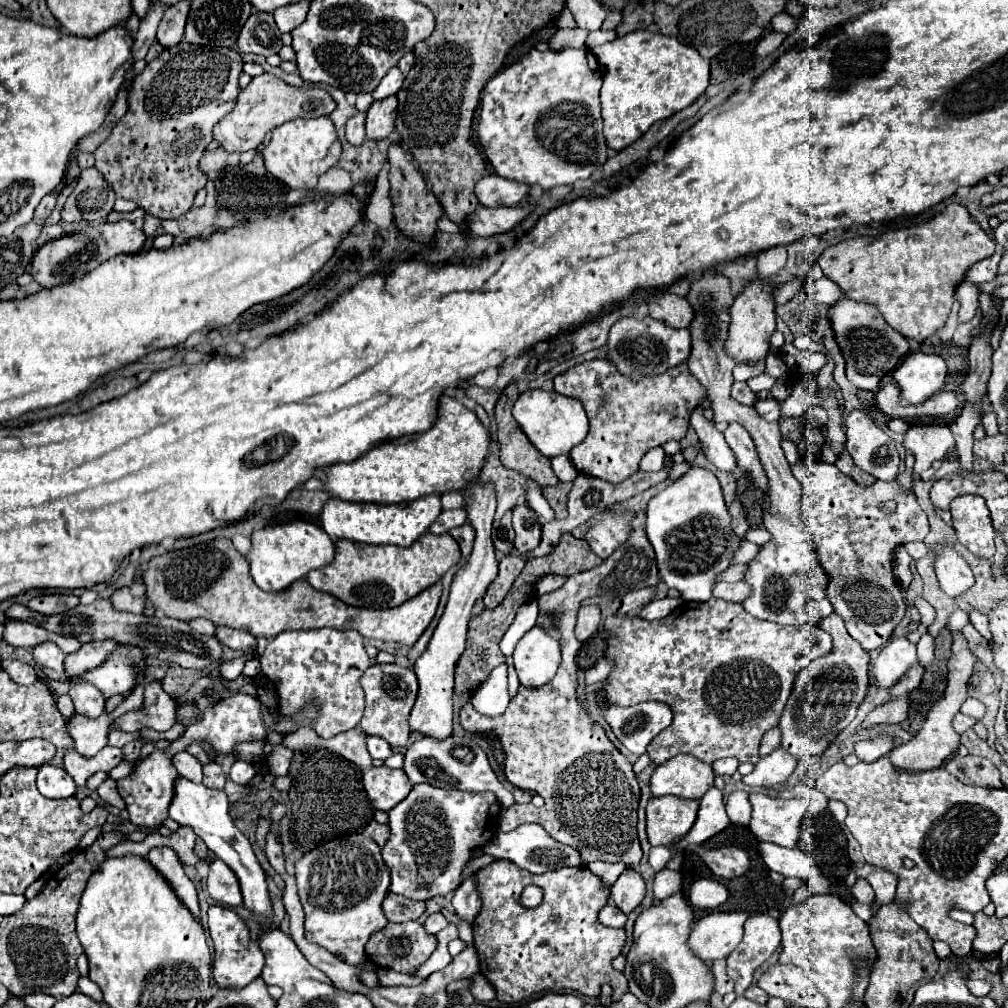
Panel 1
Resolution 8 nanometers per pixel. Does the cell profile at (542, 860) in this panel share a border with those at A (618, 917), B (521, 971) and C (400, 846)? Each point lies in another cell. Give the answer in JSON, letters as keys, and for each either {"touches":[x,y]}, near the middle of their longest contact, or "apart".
{"A":"apart","B":{"touches":[536,873]},"C":{"touches":[491,839]}}

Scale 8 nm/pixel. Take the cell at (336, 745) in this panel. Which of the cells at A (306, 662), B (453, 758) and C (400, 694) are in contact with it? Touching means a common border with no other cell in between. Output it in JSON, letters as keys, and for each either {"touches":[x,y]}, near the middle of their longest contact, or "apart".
{"A":{"touches":[335,734]},"B":"apart","C":{"touches":[363,730]}}

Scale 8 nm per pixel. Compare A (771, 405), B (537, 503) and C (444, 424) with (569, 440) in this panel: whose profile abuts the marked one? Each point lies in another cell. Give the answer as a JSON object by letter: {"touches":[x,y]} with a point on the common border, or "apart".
{"A":"apart","B":"apart","C":"apart"}

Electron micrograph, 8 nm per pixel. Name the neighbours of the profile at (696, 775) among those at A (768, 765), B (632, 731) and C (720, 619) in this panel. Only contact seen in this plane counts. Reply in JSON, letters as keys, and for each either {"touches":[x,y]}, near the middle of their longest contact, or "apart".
{"A":"apart","B":"apart","C":{"touches":[686,753]}}

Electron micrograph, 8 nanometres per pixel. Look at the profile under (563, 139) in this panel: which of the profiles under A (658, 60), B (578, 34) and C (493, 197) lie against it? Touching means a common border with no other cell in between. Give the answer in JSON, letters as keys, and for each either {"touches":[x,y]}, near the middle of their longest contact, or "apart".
{"A":{"touches":[599,96]},"B":{"touches":[567,47]},"C":{"touches":[511,179]}}

